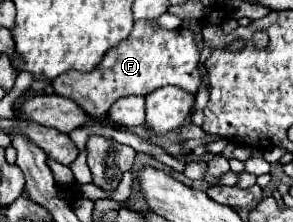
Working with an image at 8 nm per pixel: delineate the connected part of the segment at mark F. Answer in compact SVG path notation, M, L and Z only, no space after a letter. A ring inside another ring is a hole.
M135 21L131 37L119 43L115 49L107 51L103 61L89 73L65 71L53 79L53 89L57 95L71 97L95 117L103 117L109 107L127 95L149 95L151 91L177 85L189 93L197 93L201 85L201 75L197 69L199 47L189 29L161 29L157 21Z

